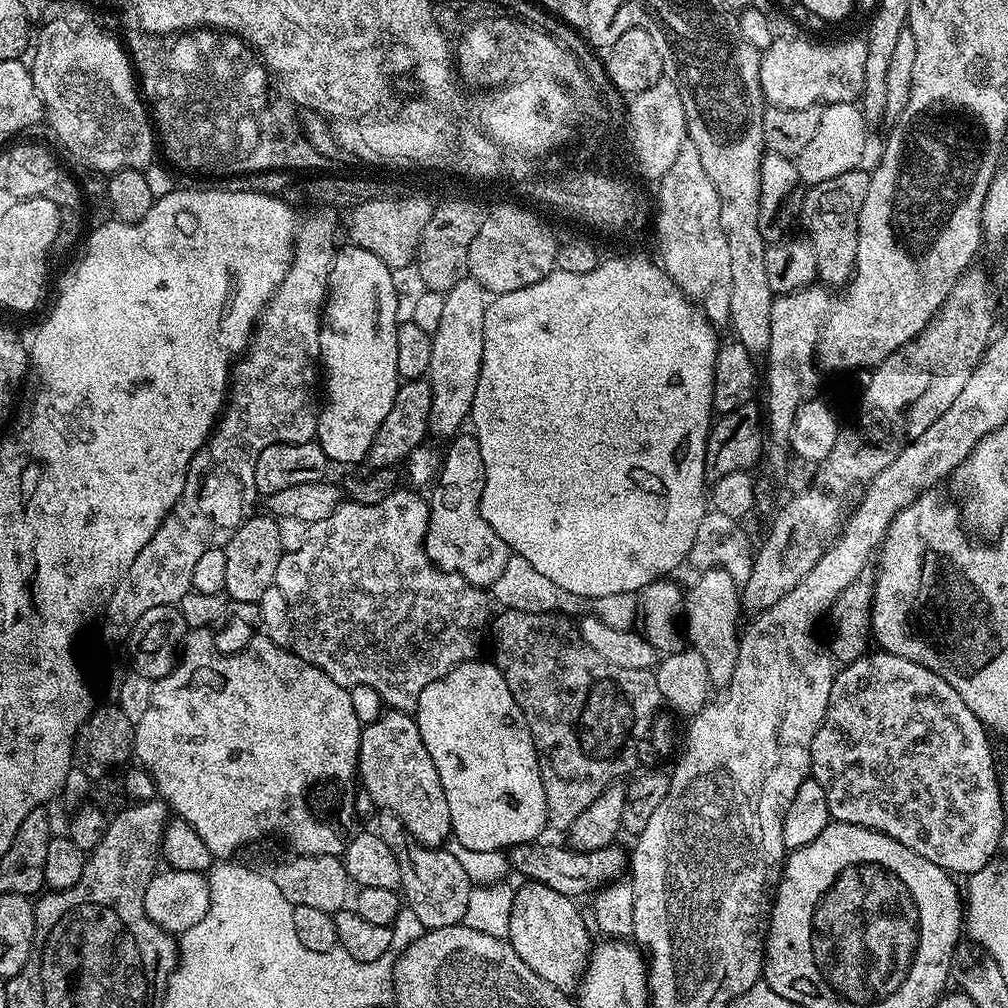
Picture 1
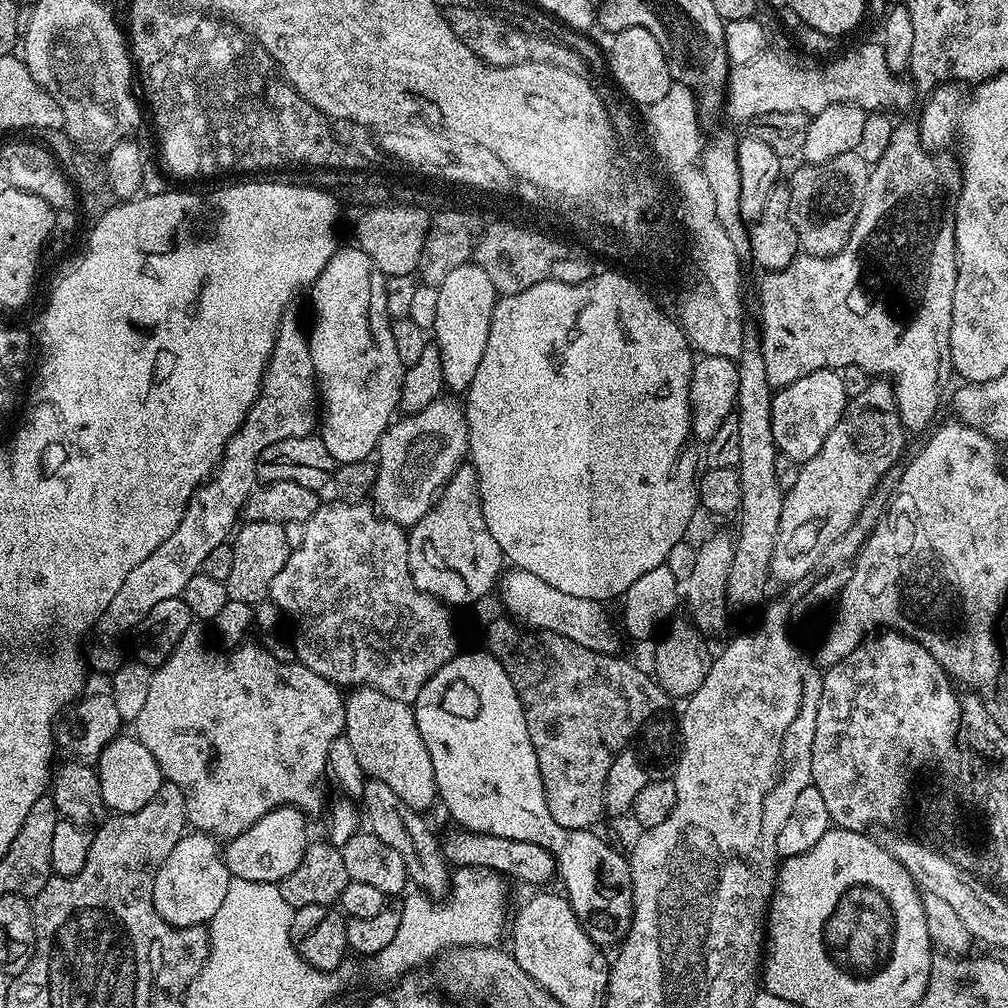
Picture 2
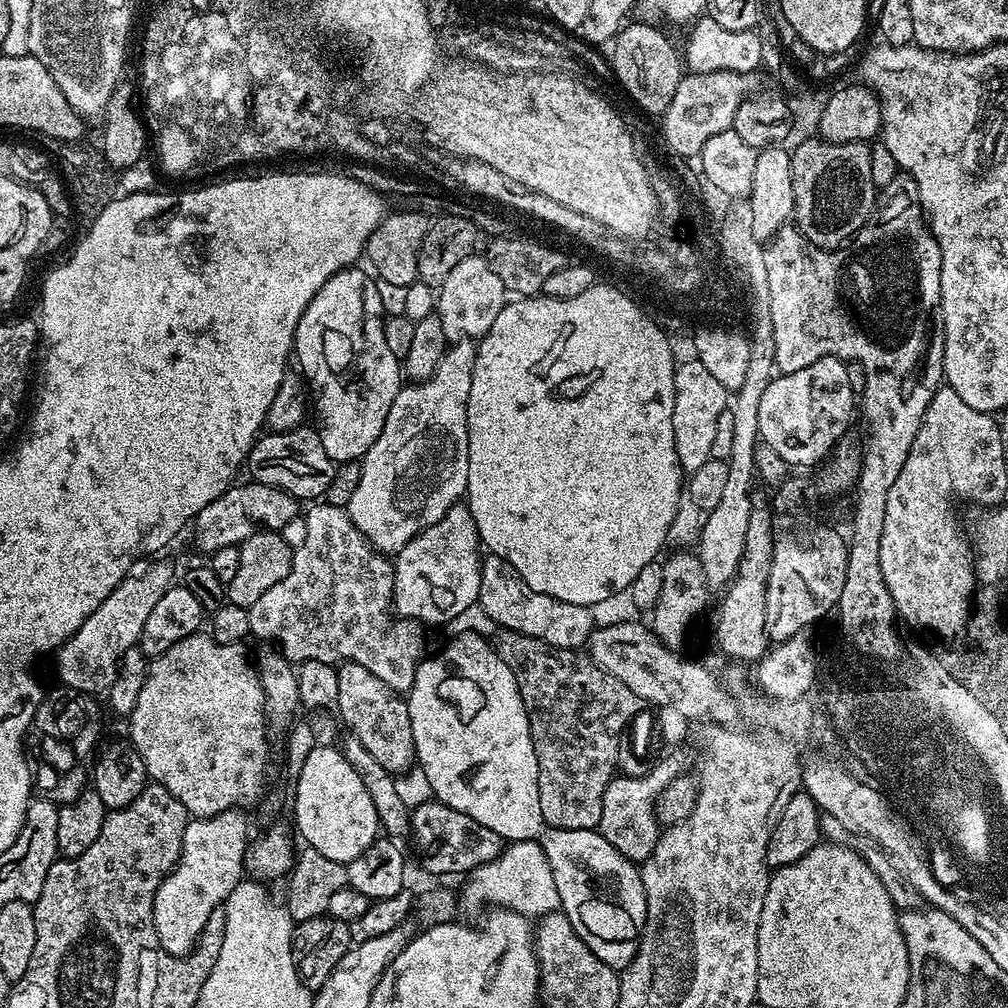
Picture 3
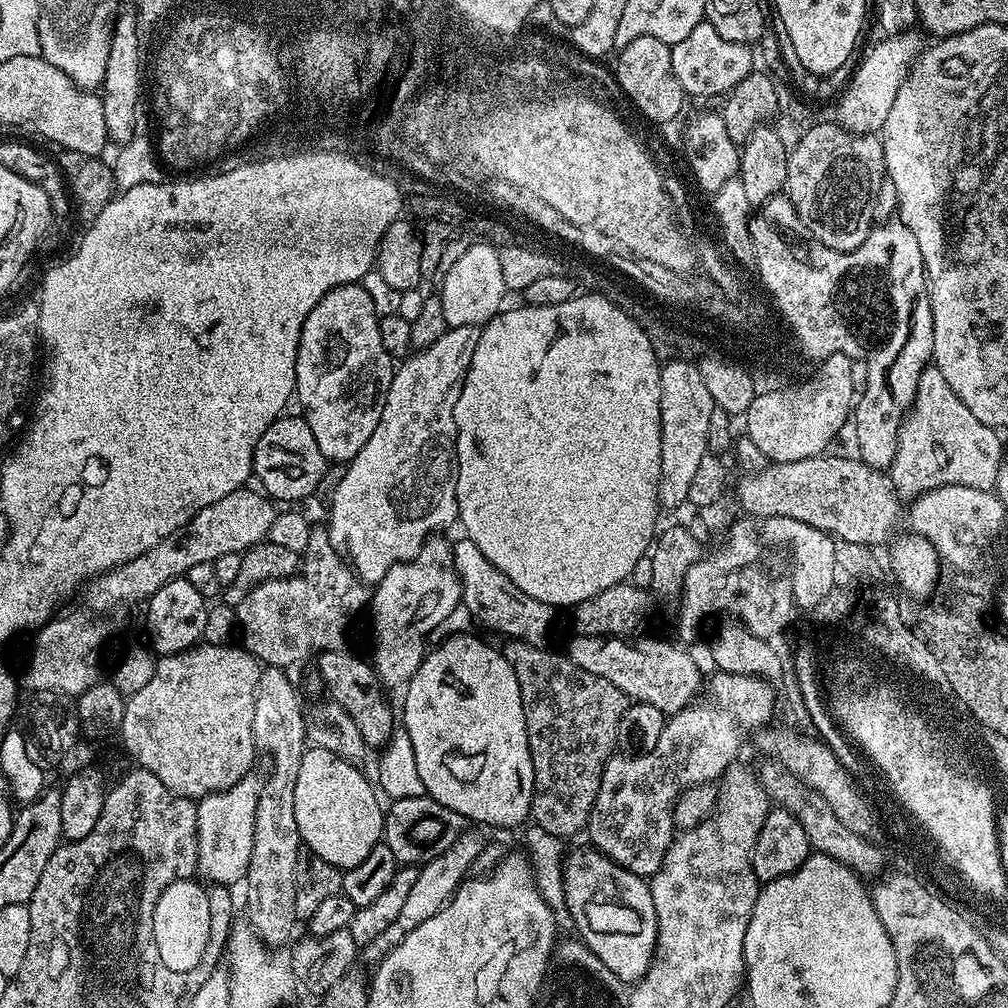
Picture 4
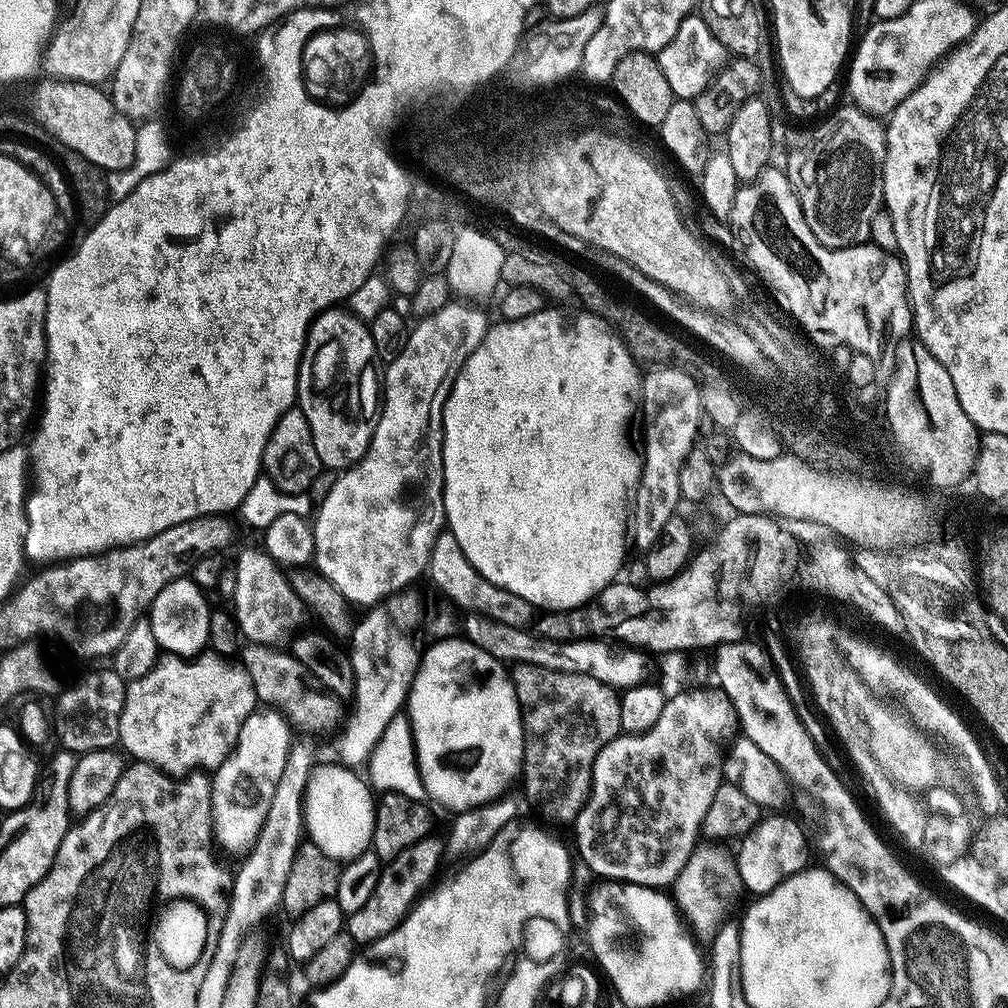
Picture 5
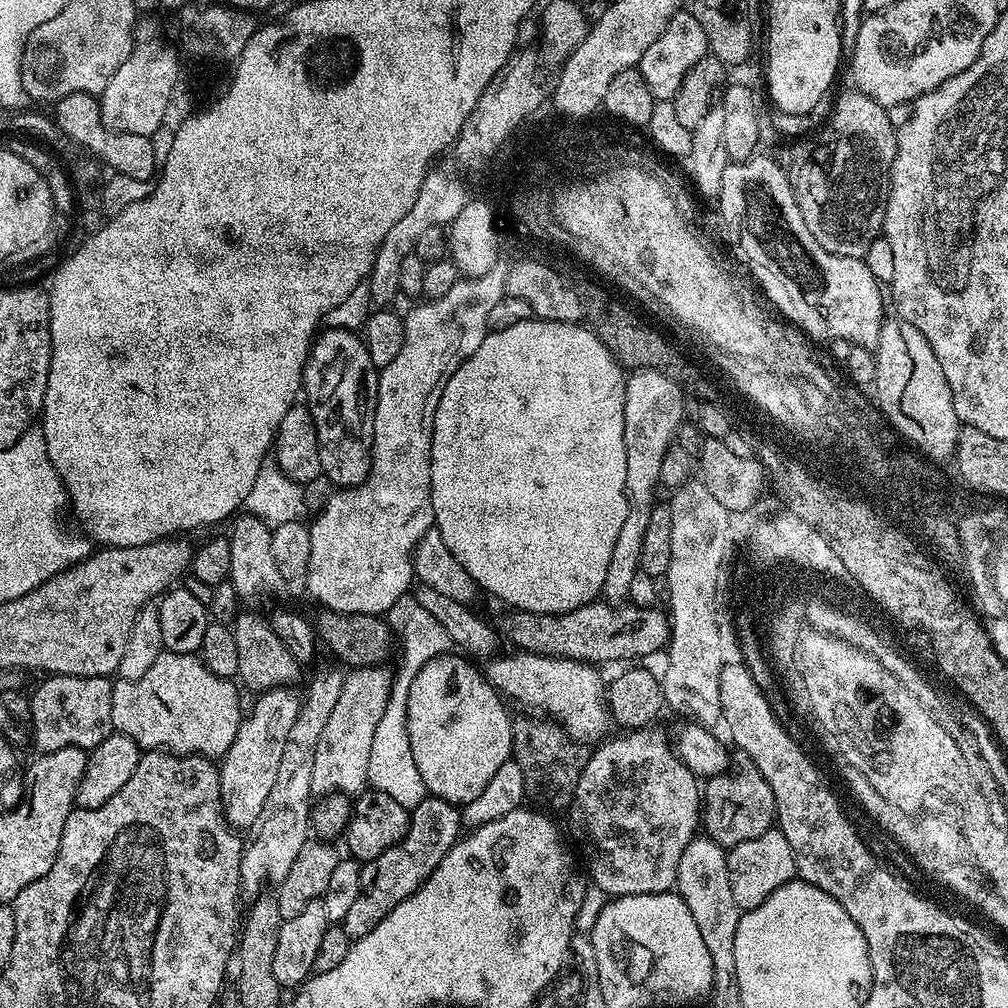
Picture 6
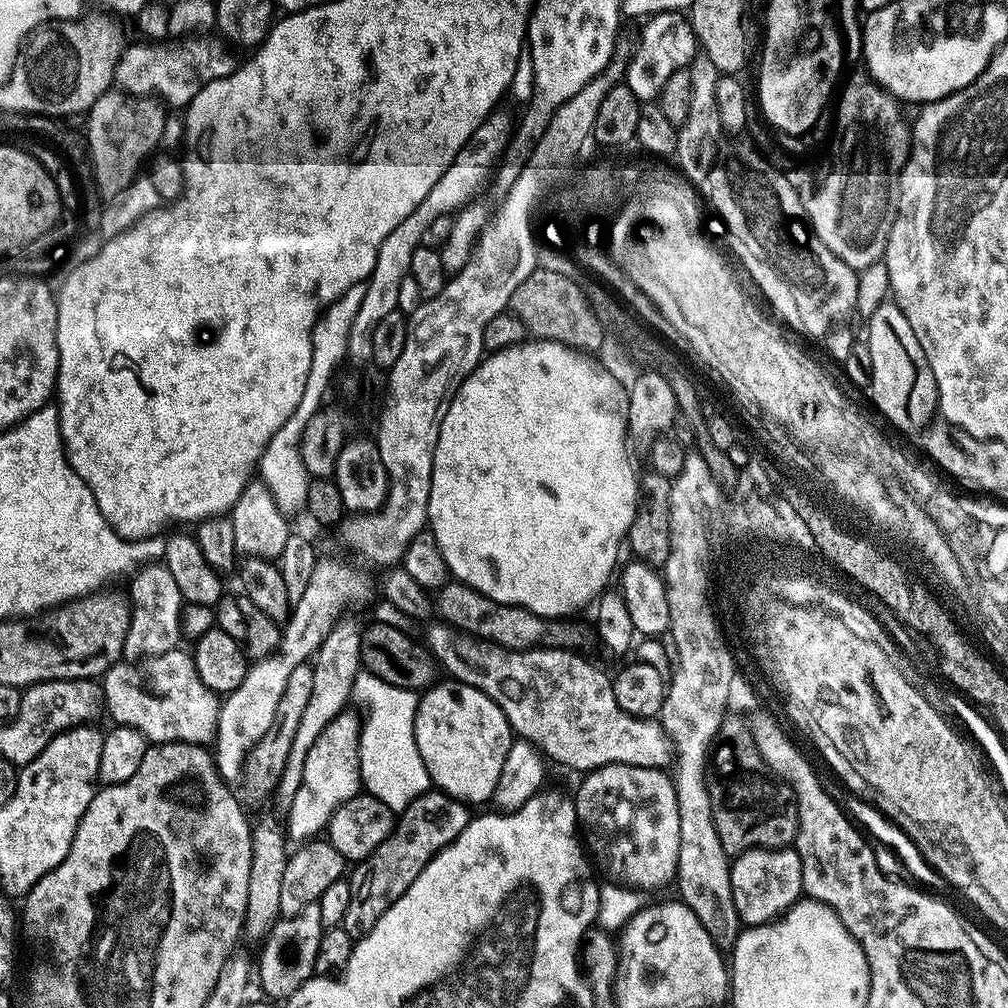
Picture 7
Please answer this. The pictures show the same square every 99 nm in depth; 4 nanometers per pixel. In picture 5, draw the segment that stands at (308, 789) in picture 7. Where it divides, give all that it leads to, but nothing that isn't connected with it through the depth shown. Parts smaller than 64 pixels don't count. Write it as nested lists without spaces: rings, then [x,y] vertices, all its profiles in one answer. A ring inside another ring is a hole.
[[[360,656],[351,658],[352,669],[356,674],[356,705],[350,708],[350,715],[342,728],[344,734],[338,760],[345,766],[364,766],[367,765],[378,738],[382,738],[382,730],[386,730],[386,726],[395,716],[401,715],[416,673],[408,672],[408,664],[404,664],[404,660],[396,660],[396,672],[392,672],[392,668],[384,668],[384,664],[376,664],[376,672],[372,672],[372,664],[368,664],[368,660],[360,660]]]

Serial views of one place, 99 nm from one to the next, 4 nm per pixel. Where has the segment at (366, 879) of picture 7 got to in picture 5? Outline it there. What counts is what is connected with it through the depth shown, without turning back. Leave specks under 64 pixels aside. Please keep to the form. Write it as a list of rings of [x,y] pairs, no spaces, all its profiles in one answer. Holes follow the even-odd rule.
[[[436,838],[419,840],[409,848],[395,853],[394,858],[389,859],[381,869],[378,886],[374,888],[374,894],[370,894],[366,906],[357,912],[349,912],[346,916],[346,934],[358,946],[367,946],[378,942],[386,934],[403,922],[414,905],[421,899],[424,887],[432,880],[436,867],[440,864],[440,856],[445,855],[445,845]]]

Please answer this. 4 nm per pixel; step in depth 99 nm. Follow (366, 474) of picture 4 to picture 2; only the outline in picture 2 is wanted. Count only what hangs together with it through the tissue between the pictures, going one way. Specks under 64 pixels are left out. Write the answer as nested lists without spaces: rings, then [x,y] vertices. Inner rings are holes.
[[[437,398],[424,409],[418,410],[412,415],[405,415],[400,419],[389,424],[378,445],[378,457],[380,456],[380,460],[377,459],[375,461],[376,487],[374,489],[374,500],[377,500],[375,503],[391,519],[401,525],[411,526],[417,524],[427,512],[432,511],[438,493],[450,480],[452,472],[455,471],[457,465],[469,455],[468,417],[461,405],[459,408],[452,400]]]

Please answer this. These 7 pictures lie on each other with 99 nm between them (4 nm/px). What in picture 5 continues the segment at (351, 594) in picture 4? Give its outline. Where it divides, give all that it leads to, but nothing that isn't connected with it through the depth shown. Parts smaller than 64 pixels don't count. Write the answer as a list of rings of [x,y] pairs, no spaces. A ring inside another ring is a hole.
[[[248,548],[234,561],[234,567],[236,570],[236,593],[230,597],[230,604],[233,604],[231,607],[234,609],[234,615],[240,627],[241,637],[245,641],[267,646],[280,646],[283,645],[280,644],[283,640],[291,641],[301,631],[300,623],[304,620],[306,607],[302,598],[291,588],[289,577],[284,572],[280,573],[281,565],[273,560],[267,552],[263,550],[255,552],[254,549]]]

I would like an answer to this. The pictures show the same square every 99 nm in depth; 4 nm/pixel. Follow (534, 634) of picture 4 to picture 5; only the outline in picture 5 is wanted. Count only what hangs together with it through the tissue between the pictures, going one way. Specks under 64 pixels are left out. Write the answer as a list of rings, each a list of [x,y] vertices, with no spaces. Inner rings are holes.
[[[444,530],[436,537],[432,547],[432,557],[428,559],[428,568],[430,576],[432,572],[433,582],[458,607],[465,608],[463,610],[465,613],[485,616],[494,622],[504,622],[506,626],[515,628],[528,628],[533,623],[534,609],[531,604],[526,602],[526,598],[518,598],[518,594],[510,594],[510,590],[506,590],[502,586],[494,586],[494,582],[482,578],[482,574],[478,574],[478,570],[474,570],[474,566],[466,558],[466,554],[462,554],[462,546],[458,546],[458,538],[454,538],[452,532]]]

